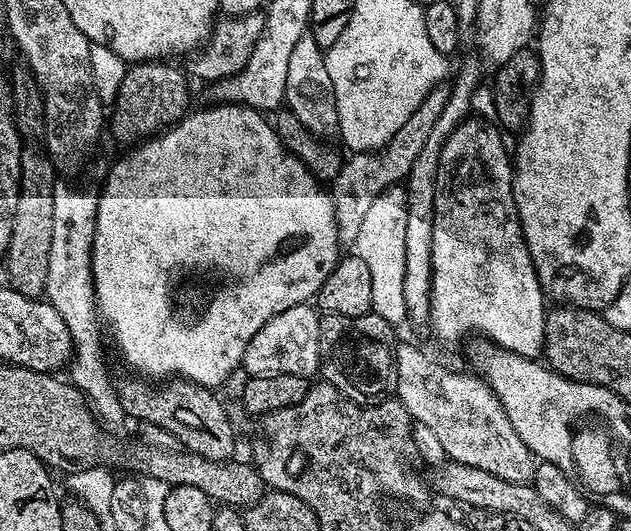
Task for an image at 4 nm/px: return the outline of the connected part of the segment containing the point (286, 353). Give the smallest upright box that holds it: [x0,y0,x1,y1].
[241,303,321,378]

